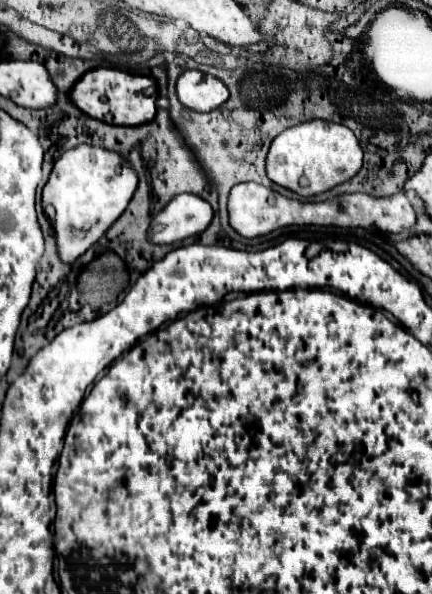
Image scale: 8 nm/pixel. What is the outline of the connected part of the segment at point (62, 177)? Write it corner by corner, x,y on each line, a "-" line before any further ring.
77,145
69,151
65,151
55,161
53,171
49,175
49,181
43,187
43,209
55,229
59,255
65,263
75,261
79,255
83,255
93,243
97,243
105,235
105,231
111,227
111,223
127,209
127,205
137,189
137,183
139,183
139,177
137,177
137,171
131,167
131,163
125,163
119,157
119,153
107,151
103,147

